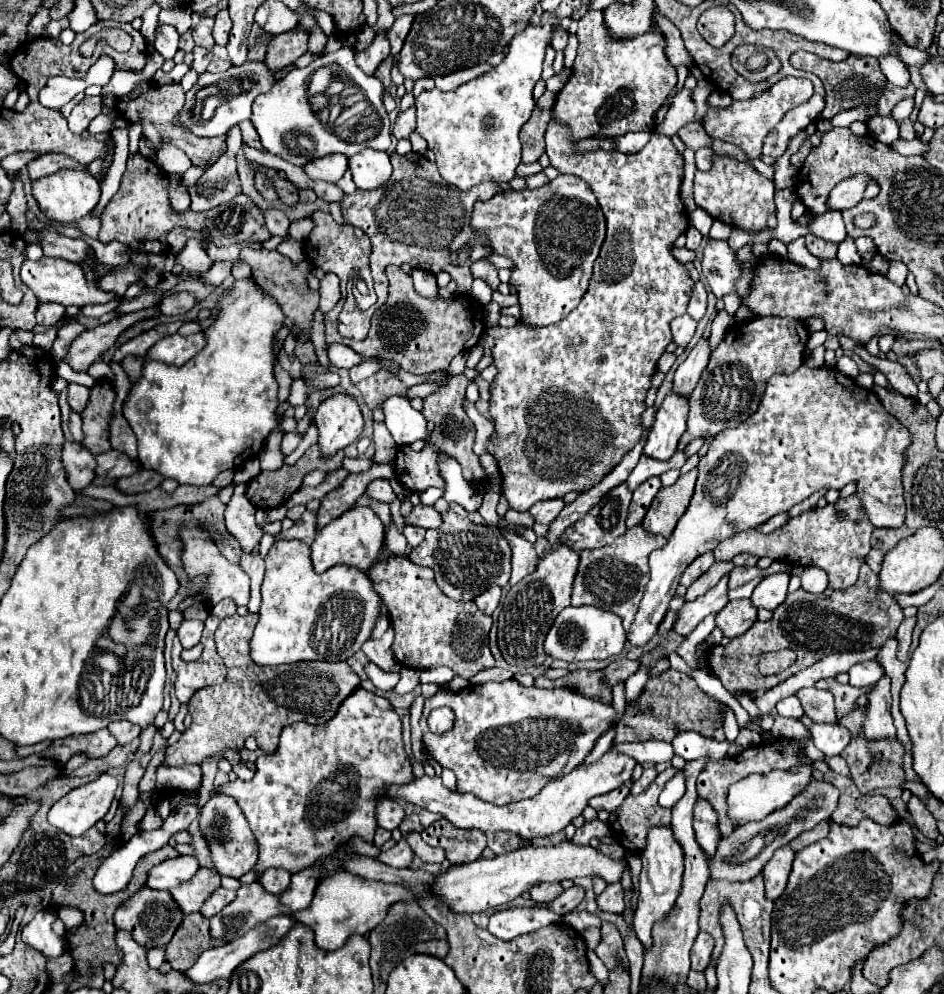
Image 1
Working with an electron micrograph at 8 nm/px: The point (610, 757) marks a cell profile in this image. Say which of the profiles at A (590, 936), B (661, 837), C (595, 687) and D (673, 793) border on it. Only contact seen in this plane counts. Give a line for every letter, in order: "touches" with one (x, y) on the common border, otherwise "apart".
A: apart
B: apart
C: apart
D: apart

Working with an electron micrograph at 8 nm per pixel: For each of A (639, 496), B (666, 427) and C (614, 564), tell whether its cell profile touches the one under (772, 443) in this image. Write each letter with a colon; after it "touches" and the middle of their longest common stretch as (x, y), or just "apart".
A: apart
B: apart
C: touches (646, 584)

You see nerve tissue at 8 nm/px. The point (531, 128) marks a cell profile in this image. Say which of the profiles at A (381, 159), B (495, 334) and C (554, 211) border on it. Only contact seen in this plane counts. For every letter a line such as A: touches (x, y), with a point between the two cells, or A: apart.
A: apart
B: touches (544, 133)
C: apart

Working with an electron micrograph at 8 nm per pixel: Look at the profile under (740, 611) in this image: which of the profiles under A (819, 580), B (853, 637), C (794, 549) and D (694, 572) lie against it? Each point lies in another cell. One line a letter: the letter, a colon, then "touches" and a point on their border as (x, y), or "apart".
A: apart
B: touches (745, 631)
C: apart
D: apart

